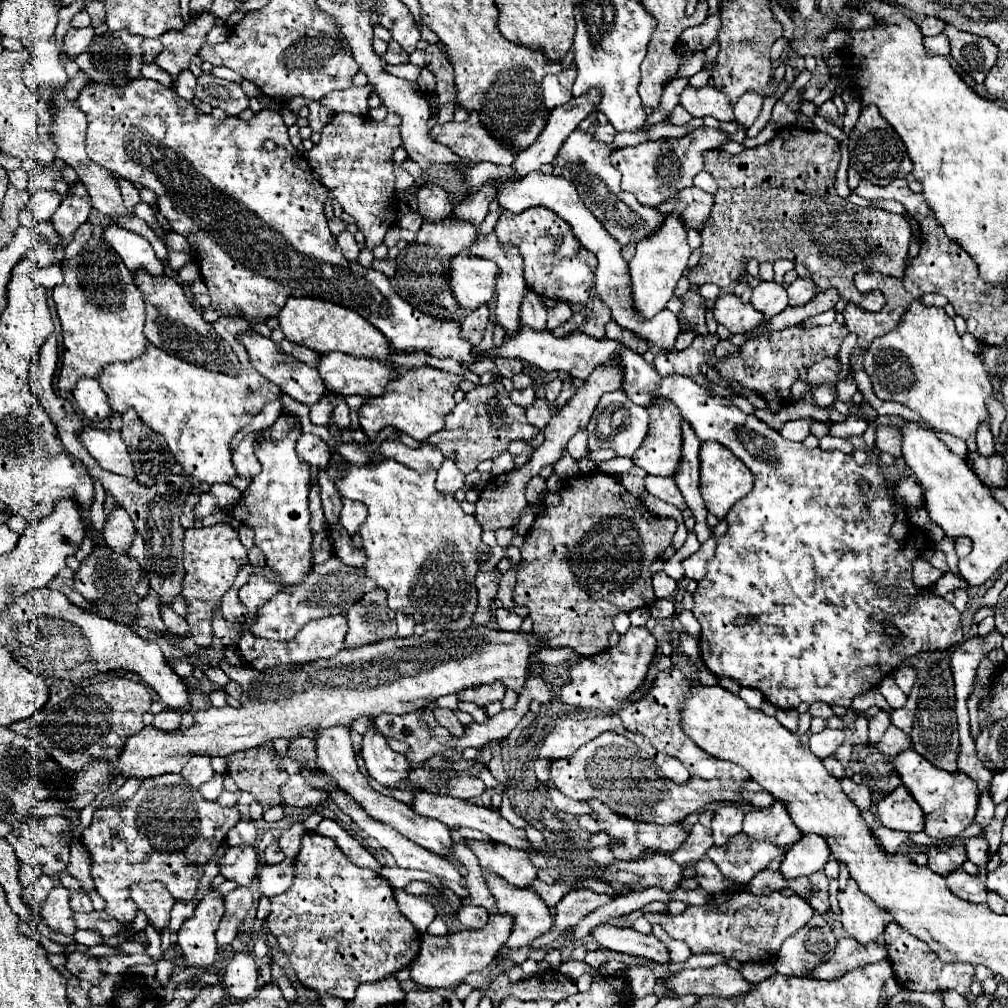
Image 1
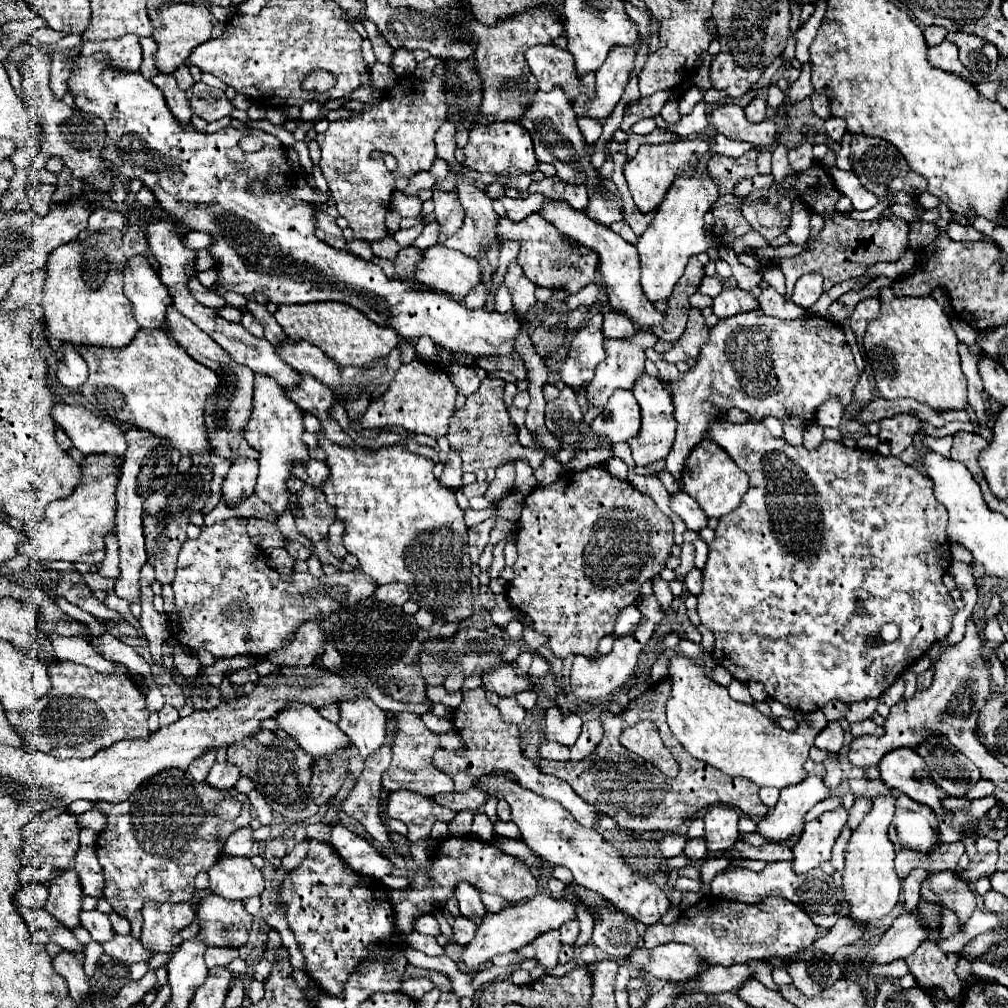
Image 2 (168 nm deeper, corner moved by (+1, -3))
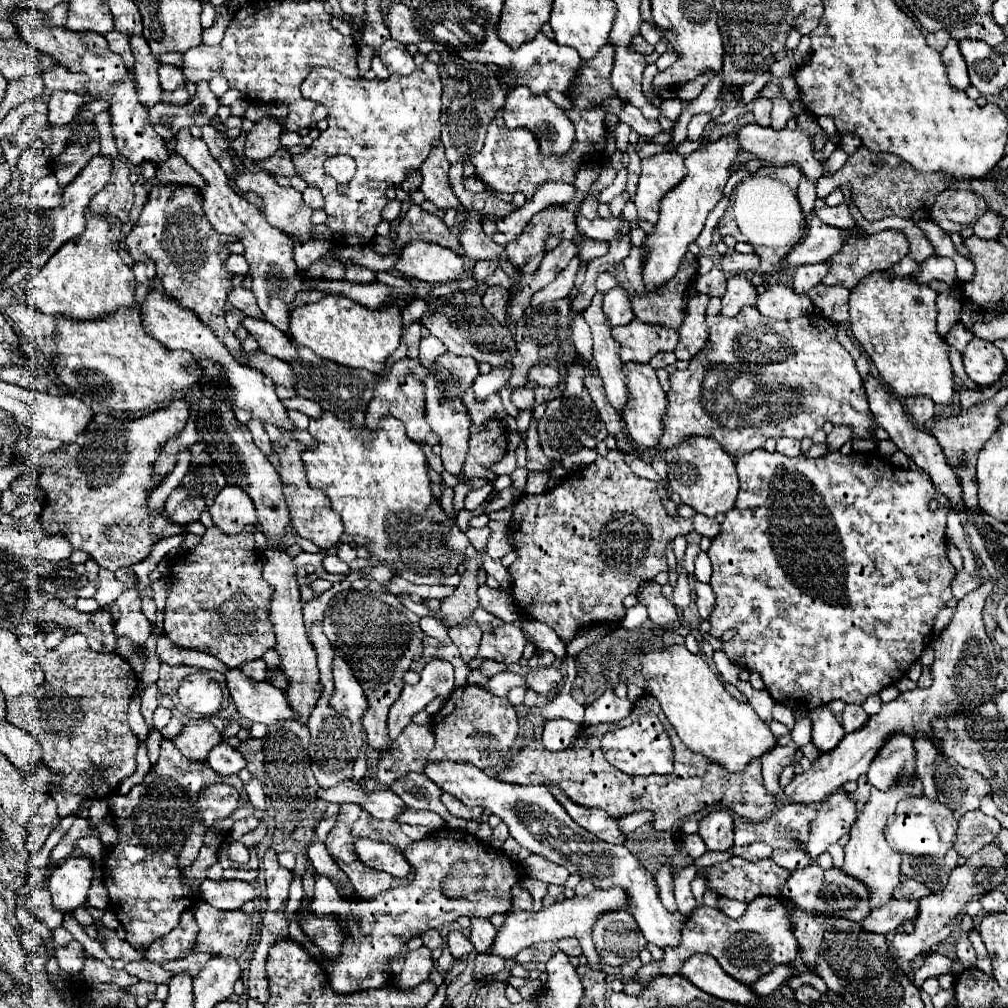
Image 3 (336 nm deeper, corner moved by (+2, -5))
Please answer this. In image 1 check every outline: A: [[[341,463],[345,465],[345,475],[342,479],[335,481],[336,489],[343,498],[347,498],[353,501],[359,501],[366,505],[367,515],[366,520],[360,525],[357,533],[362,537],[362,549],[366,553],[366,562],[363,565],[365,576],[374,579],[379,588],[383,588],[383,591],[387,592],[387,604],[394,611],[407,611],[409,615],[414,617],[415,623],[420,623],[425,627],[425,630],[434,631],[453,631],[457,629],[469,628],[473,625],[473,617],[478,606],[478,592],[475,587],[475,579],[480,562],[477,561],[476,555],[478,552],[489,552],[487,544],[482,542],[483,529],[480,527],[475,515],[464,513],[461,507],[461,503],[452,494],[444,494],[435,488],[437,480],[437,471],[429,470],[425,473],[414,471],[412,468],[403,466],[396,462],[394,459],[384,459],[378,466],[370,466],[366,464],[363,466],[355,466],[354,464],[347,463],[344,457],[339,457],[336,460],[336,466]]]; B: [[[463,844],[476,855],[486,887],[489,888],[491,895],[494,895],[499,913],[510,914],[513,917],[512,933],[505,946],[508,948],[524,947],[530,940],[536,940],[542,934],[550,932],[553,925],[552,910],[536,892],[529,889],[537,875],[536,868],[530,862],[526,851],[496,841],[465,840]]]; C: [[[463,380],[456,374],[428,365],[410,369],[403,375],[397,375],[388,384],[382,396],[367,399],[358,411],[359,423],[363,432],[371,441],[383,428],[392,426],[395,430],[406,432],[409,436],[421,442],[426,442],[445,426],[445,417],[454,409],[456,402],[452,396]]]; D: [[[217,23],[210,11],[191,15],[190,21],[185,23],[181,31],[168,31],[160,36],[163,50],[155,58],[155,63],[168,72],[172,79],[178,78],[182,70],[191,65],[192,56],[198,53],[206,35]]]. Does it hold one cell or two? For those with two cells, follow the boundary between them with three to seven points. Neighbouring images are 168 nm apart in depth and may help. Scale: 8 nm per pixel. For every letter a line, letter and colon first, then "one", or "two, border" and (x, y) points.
A: one
B: two, border (481, 869), (488, 870), (511, 885), (528, 888)
C: one
D: one

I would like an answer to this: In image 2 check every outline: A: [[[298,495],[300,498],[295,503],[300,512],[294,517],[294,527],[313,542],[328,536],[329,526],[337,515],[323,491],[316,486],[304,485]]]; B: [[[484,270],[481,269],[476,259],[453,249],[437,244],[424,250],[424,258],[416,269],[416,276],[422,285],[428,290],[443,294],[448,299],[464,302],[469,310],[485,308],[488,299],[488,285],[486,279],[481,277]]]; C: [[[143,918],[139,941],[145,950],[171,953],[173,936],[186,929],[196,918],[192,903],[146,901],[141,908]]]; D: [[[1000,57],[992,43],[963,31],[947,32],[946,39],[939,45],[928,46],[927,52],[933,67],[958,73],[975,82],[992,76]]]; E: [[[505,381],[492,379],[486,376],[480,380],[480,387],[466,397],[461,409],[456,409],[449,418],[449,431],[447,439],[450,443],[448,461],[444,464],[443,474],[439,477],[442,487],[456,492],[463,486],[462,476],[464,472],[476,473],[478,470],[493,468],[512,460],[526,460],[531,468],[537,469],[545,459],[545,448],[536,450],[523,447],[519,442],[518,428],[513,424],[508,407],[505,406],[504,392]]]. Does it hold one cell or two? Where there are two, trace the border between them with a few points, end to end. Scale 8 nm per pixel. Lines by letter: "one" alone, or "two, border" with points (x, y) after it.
A: one
B: two, border (484, 282), (481, 281), (464, 298), (464, 301)
C: one
D: two, border (946, 38), (957, 48), (958, 60), (973, 80)
E: two, border (451, 449), (460, 457), (461, 468), (464, 471)

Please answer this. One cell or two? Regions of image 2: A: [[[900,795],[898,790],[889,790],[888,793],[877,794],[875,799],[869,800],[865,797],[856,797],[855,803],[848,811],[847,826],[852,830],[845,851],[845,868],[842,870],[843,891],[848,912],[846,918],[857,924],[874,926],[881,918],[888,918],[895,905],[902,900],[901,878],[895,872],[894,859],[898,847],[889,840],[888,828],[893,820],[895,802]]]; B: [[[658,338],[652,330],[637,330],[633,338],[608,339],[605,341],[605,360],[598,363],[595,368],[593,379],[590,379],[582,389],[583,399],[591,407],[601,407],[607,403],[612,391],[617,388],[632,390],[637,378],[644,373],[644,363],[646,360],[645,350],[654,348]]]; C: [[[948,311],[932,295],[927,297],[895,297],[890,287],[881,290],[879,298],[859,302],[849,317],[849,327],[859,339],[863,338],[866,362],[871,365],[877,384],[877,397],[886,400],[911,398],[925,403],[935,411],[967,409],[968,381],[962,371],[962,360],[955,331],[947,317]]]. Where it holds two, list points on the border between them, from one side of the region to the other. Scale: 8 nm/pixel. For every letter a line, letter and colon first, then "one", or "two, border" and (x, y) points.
A: two, border (872, 800), (872, 807), (864, 815), (854, 831)
B: one
C: two, border (879, 298), (879, 312), (866, 326), (863, 337)

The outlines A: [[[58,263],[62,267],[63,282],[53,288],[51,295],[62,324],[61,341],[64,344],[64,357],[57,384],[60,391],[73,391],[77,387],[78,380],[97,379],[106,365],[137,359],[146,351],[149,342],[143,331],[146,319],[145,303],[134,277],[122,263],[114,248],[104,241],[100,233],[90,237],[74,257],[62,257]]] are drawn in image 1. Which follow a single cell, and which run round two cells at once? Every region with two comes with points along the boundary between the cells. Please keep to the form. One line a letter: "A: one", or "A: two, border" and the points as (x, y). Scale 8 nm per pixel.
A: one

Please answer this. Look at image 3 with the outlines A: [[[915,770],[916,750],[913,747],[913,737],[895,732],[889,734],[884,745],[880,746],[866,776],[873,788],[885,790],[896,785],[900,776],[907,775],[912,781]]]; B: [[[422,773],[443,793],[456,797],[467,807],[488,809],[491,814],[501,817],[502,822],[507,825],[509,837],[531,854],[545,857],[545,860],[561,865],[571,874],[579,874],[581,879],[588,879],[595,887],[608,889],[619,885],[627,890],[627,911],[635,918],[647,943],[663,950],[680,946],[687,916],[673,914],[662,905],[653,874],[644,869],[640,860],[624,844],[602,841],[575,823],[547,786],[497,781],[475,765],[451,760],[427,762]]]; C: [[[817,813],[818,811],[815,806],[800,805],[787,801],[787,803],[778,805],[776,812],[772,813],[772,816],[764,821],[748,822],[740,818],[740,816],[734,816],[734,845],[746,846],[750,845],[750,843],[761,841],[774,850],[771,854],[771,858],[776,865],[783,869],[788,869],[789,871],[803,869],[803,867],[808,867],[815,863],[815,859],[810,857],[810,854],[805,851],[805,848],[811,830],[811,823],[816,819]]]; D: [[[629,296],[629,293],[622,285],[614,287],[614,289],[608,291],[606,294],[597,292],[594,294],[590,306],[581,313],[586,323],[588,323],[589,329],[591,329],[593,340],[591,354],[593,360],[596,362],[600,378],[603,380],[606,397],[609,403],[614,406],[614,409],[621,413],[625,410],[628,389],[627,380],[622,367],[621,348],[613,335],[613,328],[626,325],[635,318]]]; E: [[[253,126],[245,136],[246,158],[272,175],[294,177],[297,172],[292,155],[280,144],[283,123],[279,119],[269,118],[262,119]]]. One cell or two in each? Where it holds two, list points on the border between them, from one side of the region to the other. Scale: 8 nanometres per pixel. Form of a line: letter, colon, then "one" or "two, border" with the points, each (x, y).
A: one
B: one
C: two, border (804, 849), (797, 847), (774, 850)
D: two, border (604, 294), (602, 297), (602, 309), (608, 324), (612, 328)
E: two, border (281, 147), (267, 157), (253, 161)

